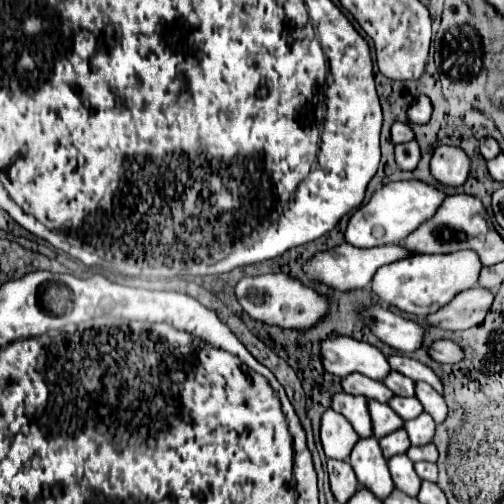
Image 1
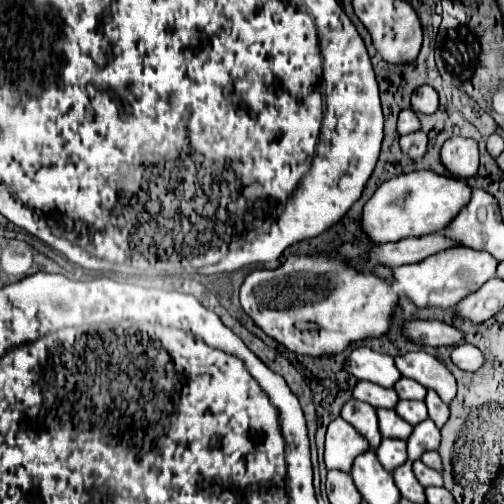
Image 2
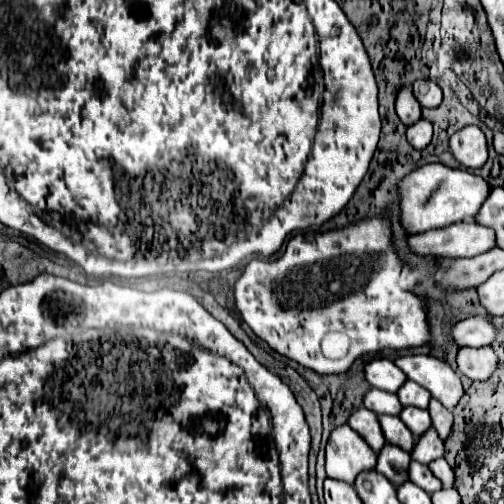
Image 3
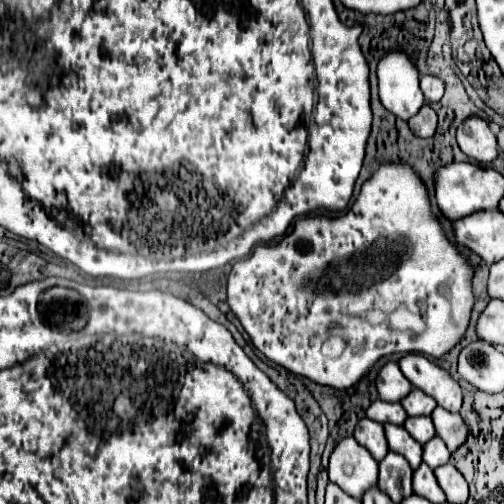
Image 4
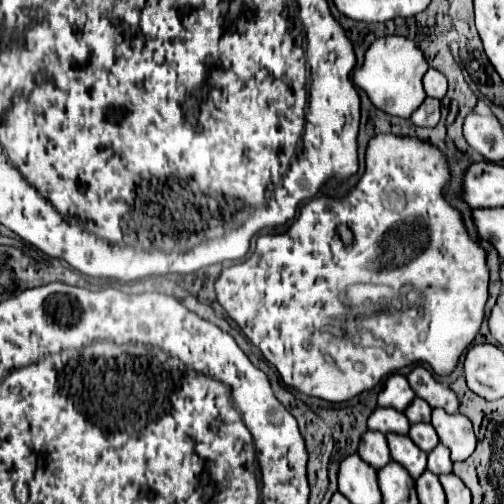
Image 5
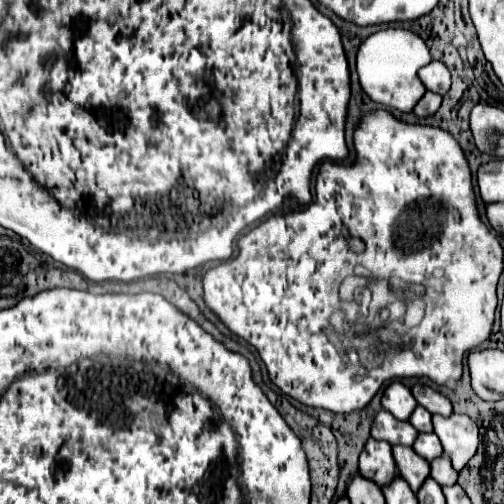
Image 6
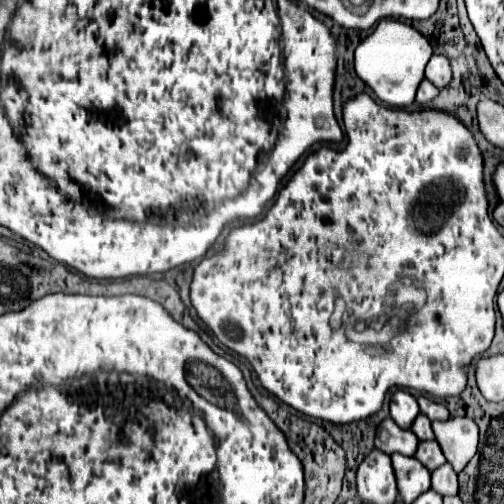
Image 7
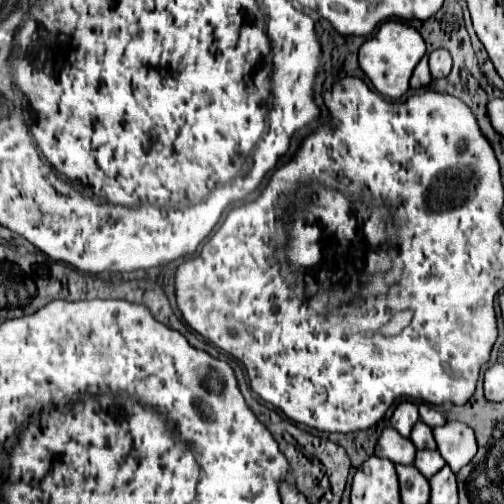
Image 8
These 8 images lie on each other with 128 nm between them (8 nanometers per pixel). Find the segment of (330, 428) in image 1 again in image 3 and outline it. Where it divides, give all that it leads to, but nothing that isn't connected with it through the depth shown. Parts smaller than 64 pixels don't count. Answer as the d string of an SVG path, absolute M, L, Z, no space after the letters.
M348 424L336 426L330 432L326 446L326 474L330 478L352 484L360 472L374 466L376 452Z

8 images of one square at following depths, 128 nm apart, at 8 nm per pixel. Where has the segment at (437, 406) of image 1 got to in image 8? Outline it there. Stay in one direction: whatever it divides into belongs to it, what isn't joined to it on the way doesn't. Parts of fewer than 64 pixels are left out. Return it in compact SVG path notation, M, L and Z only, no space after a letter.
M446 422L434 428L434 438L438 450L452 472L458 472L476 456L476 436L474 430L464 422Z

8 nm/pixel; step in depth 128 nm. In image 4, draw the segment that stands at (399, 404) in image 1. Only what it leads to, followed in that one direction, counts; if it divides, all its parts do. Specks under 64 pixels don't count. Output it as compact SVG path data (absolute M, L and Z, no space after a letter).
M410 416L404 422L404 428L412 434L412 438L416 438L420 444L426 444L436 432L434 432L434 424L430 416Z

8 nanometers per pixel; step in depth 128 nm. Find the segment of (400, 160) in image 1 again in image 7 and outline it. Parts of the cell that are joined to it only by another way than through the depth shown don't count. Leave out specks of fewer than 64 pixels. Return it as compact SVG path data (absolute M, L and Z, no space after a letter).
M424 80L422 84L420 84L420 88L418 88L418 94L416 94L416 102L418 104L428 104L430 100L434 100L436 96L438 96L438 88L432 84L432 82L428 82L428 80Z

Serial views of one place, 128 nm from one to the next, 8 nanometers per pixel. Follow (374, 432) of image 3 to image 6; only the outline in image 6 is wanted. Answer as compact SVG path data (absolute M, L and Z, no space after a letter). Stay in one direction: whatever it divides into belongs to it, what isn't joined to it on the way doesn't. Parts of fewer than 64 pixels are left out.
M368 438L360 454L360 472L362 476L376 480L380 486L388 484L388 480L392 480L392 474L396 474L396 464L390 452L390 444L384 440Z

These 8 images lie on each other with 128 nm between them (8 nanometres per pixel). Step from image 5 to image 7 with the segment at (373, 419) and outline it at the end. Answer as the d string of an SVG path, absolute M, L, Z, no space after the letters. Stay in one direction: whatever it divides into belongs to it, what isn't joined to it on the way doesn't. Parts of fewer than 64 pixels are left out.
M390 416L384 418L376 430L376 448L392 454L392 452L400 452L404 456L414 456L418 446L418 438L412 430L404 430L400 428Z

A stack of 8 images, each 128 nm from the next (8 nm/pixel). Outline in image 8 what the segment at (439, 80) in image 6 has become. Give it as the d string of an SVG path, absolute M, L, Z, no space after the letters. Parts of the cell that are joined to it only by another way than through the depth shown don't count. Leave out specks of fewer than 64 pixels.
M434 50L434 52L428 56L428 62L430 62L430 72L432 72L432 78L434 78L434 80L444 78L444 76L450 74L452 58L450 58L450 52L448 52L448 50Z

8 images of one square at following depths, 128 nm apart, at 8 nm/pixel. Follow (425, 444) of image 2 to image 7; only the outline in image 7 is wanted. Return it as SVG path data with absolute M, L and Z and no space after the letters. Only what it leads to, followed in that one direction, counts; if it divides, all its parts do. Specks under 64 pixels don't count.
M442 464L440 468L432 470L432 488L440 492L442 496L446 494L456 494L458 492L458 480L456 472L452 470L450 464Z

